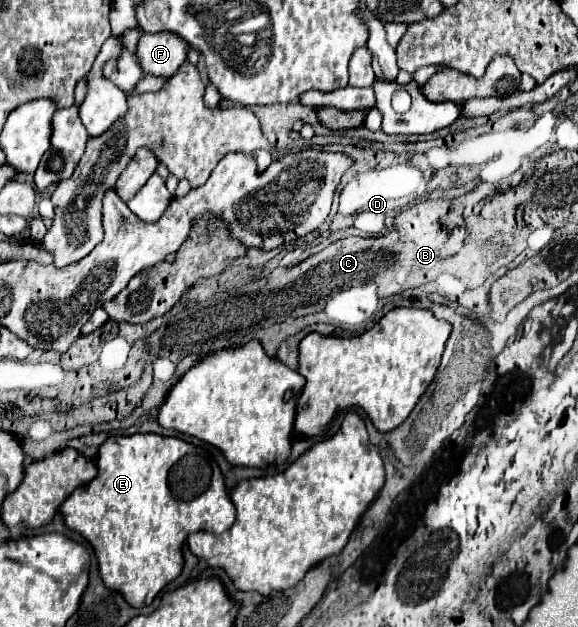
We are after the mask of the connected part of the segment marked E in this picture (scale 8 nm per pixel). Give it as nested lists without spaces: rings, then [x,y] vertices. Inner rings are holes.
[[[158,434],[108,436],[98,448],[94,464],[98,468],[96,478],[74,490],[66,502],[62,502],[60,512],[64,524],[92,544],[102,582],[120,592],[134,608],[152,604],[156,594],[180,574],[184,566],[182,544],[186,542],[188,534],[200,530],[222,534],[234,524],[236,510],[226,492],[218,464],[210,454],[196,450],[192,444],[180,438],[164,438]],[[184,458],[190,458],[190,466],[186,466],[190,470],[174,470],[174,466],[184,462]]]

